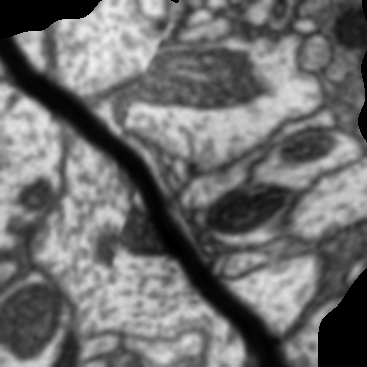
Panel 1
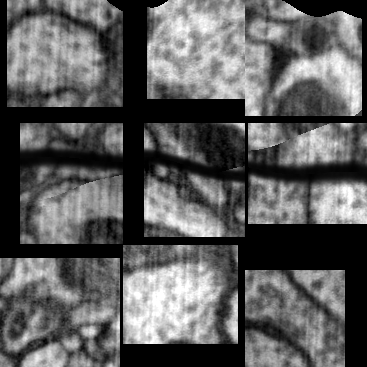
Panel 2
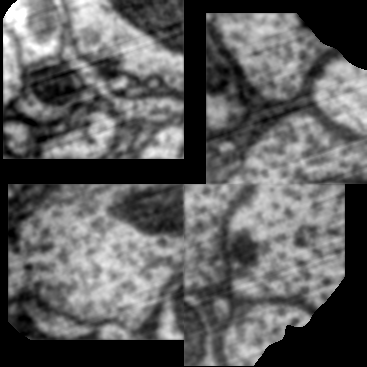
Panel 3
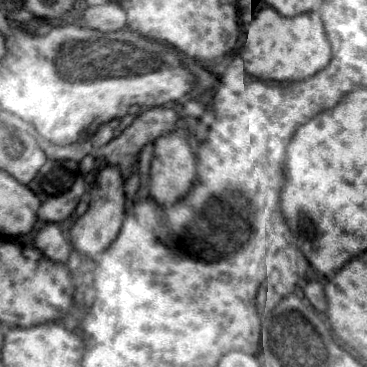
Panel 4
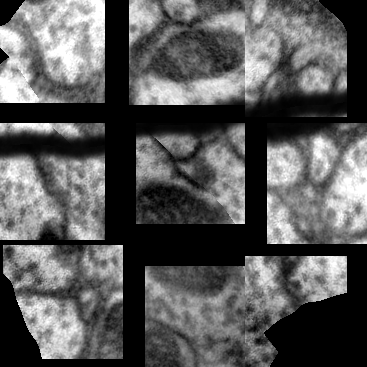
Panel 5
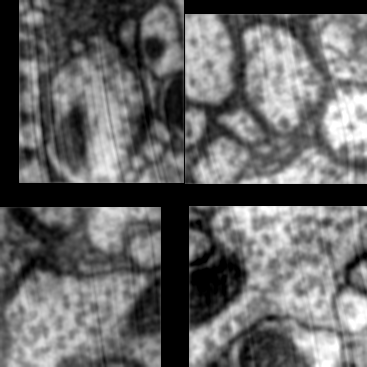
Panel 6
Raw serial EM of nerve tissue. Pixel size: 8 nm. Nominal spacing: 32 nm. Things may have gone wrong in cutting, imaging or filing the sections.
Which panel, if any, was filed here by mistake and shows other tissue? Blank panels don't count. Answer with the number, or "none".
none

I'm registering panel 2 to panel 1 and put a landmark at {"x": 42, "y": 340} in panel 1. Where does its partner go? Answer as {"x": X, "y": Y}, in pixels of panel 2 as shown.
{"x": 293, "y": 94}

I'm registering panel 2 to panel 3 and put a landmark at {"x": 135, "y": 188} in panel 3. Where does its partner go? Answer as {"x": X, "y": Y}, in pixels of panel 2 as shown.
{"x": 198, "y": 152}

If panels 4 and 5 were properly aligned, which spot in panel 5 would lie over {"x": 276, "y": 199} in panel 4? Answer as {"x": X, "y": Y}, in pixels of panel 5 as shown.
{"x": 68, "y": 198}

